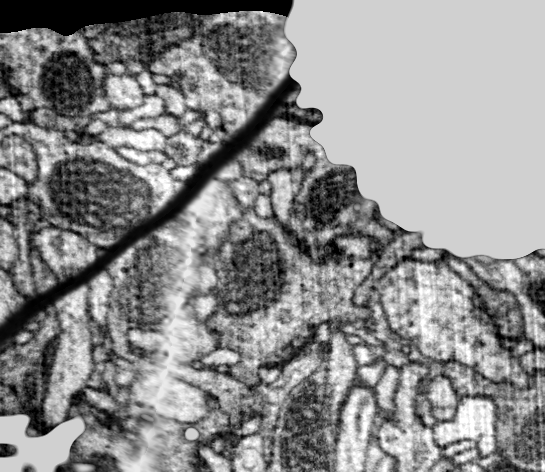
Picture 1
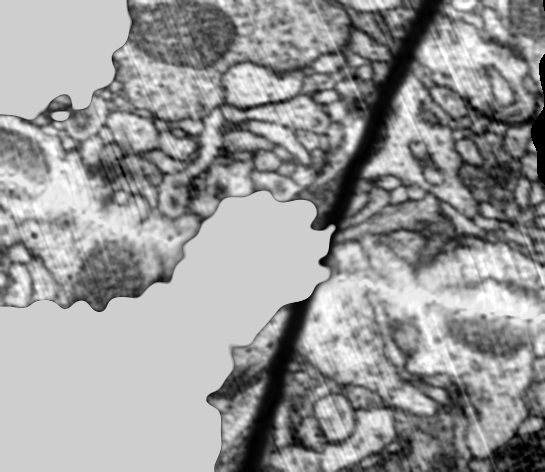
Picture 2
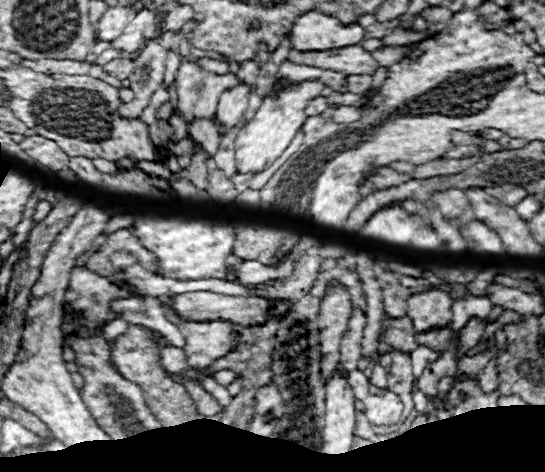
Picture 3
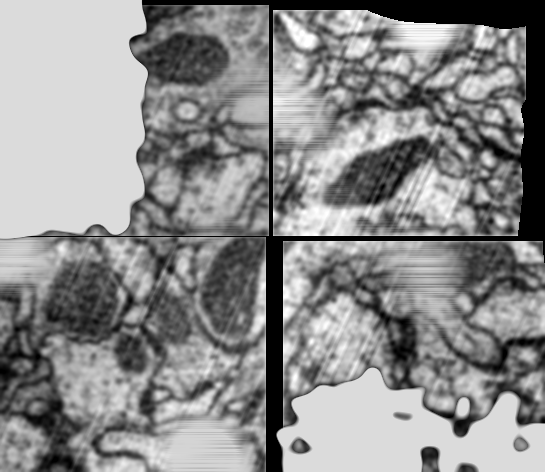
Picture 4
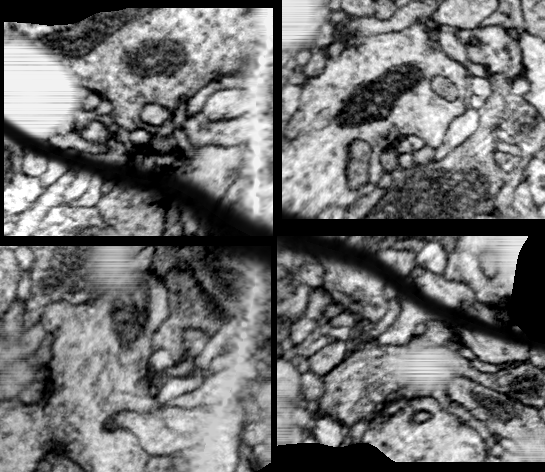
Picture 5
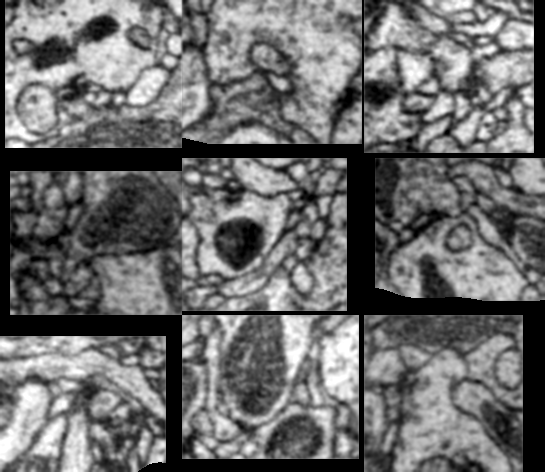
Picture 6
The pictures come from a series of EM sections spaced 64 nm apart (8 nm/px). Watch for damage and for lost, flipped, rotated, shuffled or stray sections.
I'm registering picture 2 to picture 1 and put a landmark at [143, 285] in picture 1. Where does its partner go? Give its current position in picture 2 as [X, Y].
[89, 289]

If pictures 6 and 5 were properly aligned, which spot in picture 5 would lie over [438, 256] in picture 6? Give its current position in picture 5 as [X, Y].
[393, 437]

